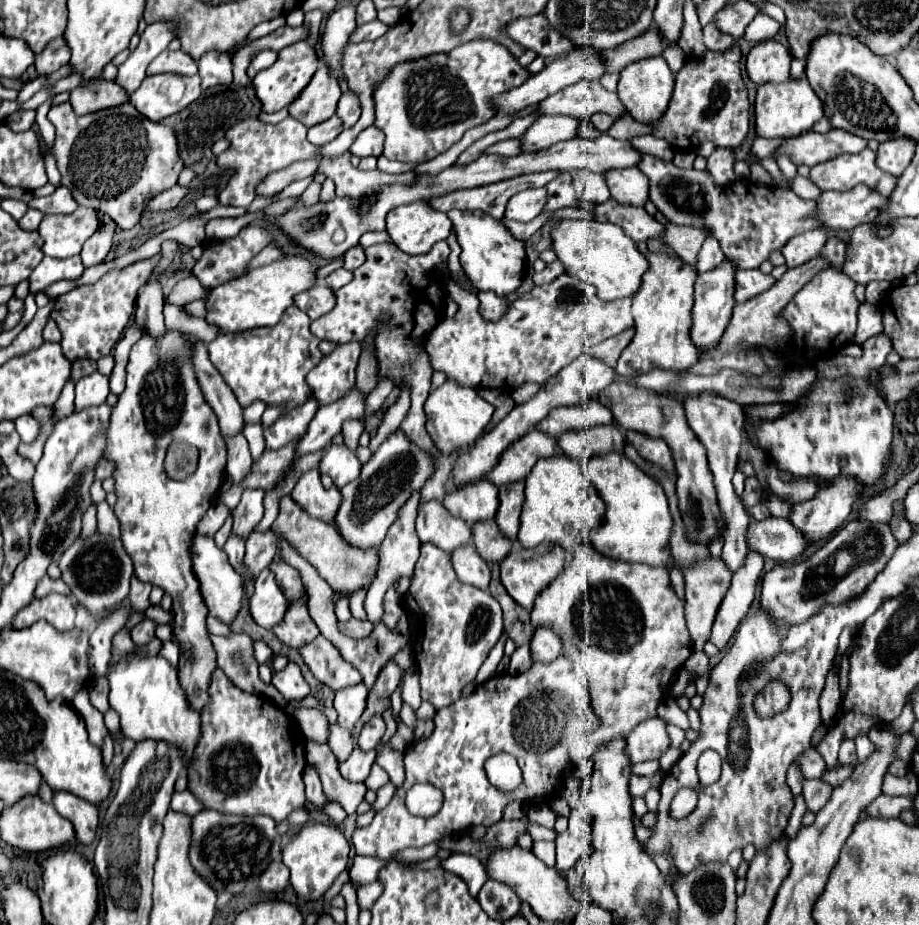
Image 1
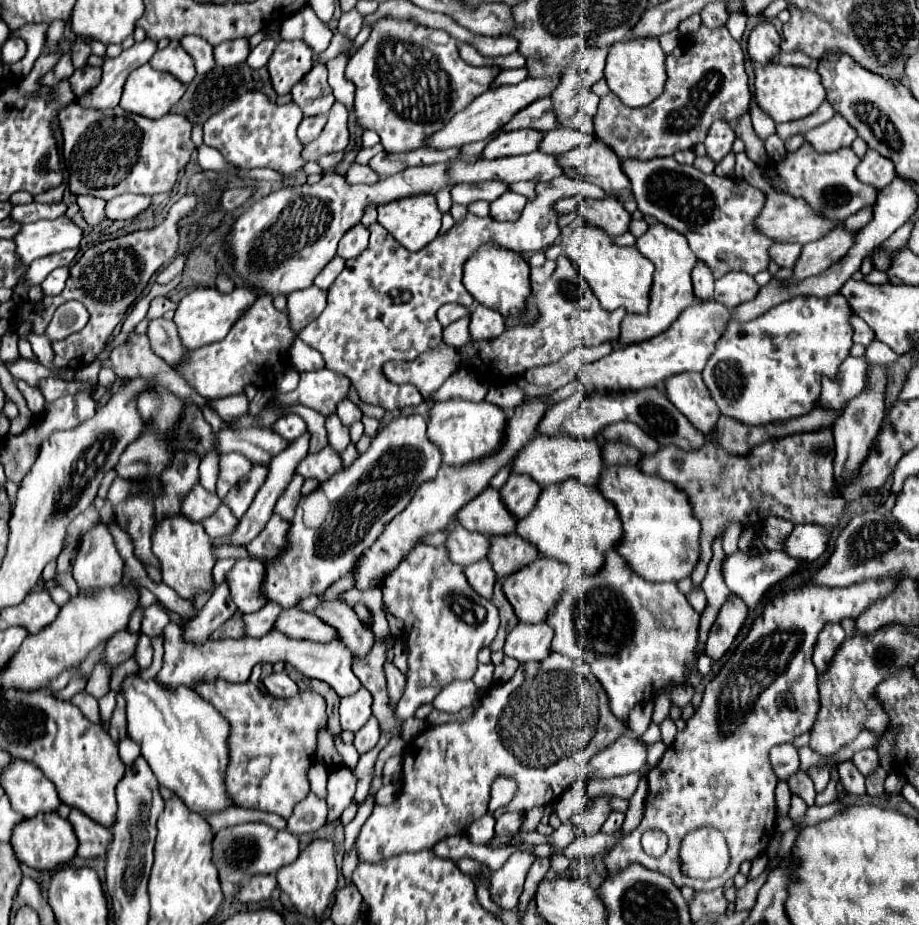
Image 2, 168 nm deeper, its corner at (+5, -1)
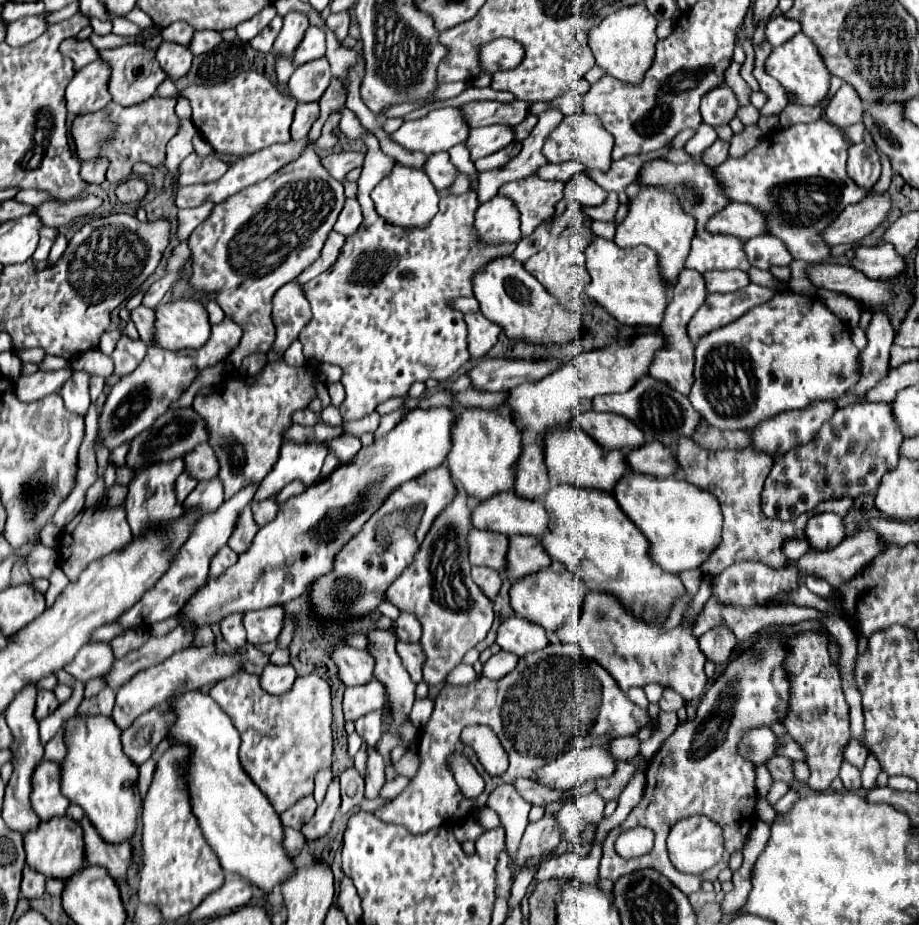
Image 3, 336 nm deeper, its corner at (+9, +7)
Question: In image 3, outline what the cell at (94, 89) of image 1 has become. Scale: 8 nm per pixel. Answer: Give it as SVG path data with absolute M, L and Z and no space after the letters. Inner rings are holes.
M66 39L60 45L60 51L70 57L74 61L74 69L80 71L82 67L86 67L88 63L98 59L98 51L92 47L92 43L86 41L76 41L76 39Z

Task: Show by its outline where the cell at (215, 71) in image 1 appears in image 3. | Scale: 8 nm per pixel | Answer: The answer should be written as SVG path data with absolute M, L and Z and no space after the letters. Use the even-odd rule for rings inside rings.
M172 23L170 27L166 27L162 31L162 39L164 41L174 41L174 43L180 43L184 47L190 47L192 43L192 37L194 37L194 29L188 25L188 23Z

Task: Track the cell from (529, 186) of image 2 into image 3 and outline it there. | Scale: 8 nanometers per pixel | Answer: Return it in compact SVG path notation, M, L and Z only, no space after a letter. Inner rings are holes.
M530 175L502 185L498 193L508 195L516 203L522 219L522 237L528 237L542 219L554 215L554 205L564 197L564 183Z

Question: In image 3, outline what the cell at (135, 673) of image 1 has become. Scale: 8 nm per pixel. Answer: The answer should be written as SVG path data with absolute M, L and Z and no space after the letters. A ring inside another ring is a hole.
M188 691L170 707L176 721L166 739L170 745L186 745L190 755L178 763L188 785L192 813L196 815L208 845L220 859L224 871L238 873L254 887L270 893L292 871L294 865L282 847L282 823L264 793L252 783L238 761L240 737L228 715L200 691Z

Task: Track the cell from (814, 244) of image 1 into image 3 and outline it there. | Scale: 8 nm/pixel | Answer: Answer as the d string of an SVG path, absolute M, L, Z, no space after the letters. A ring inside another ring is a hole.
M770 233L744 243L744 251L750 265L760 269L770 269L772 265L788 265L792 261L792 253L788 251L788 247Z

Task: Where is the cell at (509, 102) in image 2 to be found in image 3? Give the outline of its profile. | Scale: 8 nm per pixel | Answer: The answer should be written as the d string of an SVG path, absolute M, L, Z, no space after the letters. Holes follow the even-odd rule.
M438 107L422 119L402 123L402 127L392 133L392 139L408 151L432 155L464 143L468 133L470 127L460 107Z

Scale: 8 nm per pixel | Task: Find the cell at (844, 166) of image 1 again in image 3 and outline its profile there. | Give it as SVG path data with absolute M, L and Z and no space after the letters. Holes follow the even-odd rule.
M818 119L764 135L752 151L740 159L726 159L714 173L728 187L732 201L754 205L766 213L768 233L780 237L794 259L814 263L830 253L826 245L820 245L820 233L846 205L858 203L866 195L866 189L856 185L846 173L848 149L850 141L844 133Z

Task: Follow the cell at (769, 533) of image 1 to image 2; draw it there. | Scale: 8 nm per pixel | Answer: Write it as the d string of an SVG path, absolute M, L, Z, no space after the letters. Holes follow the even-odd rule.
M796 525L784 543L784 551L802 561L816 561L828 549L828 539L830 531L826 531L822 525Z

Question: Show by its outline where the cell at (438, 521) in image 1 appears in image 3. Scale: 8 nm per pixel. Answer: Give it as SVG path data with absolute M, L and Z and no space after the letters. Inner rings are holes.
M472 529L468 533L468 545L470 545L470 565L486 565L500 573L504 573L506 567L506 549L508 549L508 537L502 533L492 531L480 531Z

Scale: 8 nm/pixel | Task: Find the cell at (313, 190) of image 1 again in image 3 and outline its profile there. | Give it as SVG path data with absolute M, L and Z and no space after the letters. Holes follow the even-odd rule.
M338 151L336 155L332 155L332 161L328 157L330 155L321 158L321 163L328 169L328 173L338 181L342 181L348 171L362 167L362 163L364 163L364 153L356 153L356 151Z

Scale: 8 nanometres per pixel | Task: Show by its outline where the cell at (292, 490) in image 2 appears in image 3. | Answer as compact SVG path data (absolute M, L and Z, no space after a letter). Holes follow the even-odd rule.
M276 495L268 497L268 501L258 501L258 503L252 505L252 513L254 513L258 525L270 523L270 521L276 517L278 509L280 509L280 505L278 505L278 501L276 501Z

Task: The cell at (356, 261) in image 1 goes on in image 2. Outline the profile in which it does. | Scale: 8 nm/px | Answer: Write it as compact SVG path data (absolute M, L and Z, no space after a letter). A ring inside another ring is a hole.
M360 223L354 225L352 229L348 229L348 233L344 233L344 237L340 239L338 245L338 255L344 259L352 259L358 257L368 245L368 229Z

